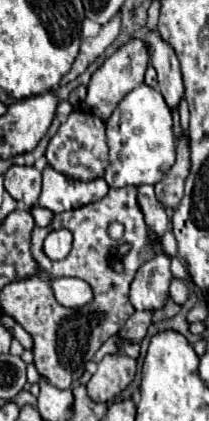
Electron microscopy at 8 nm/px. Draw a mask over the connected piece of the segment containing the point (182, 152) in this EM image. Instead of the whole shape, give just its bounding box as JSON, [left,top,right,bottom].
[155,135,191,207]

